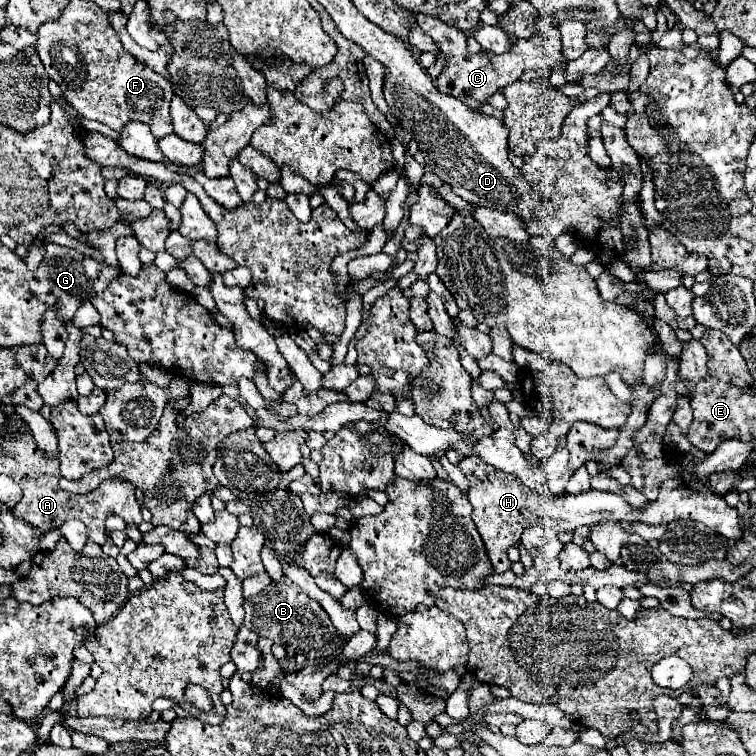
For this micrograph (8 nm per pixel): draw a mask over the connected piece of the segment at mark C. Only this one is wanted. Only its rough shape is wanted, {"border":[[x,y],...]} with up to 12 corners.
{"border":[[416,14],[446,56],[436,88],[480,104],[524,70],[564,62],[560,30],[542,18],[512,52],[468,52],[462,30]]}

